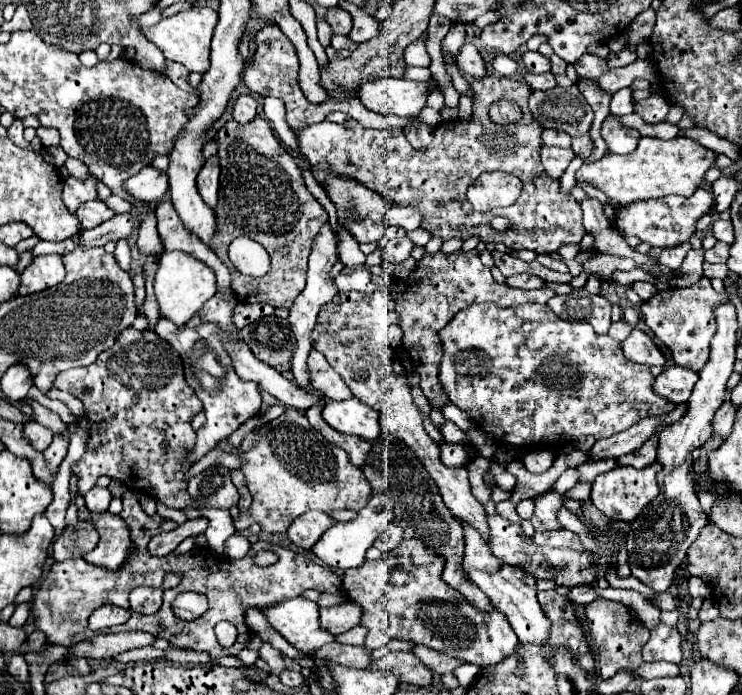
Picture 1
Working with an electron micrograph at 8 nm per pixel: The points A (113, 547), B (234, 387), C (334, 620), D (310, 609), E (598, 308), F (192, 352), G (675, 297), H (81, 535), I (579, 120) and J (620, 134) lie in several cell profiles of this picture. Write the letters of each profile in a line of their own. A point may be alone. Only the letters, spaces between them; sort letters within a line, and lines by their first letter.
A
B F
C
D
E
G
H
I
J

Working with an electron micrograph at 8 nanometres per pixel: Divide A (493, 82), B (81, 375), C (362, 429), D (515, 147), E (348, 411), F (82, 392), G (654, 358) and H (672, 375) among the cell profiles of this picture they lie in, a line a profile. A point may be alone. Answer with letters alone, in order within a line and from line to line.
A D
B F
C E
G
H

